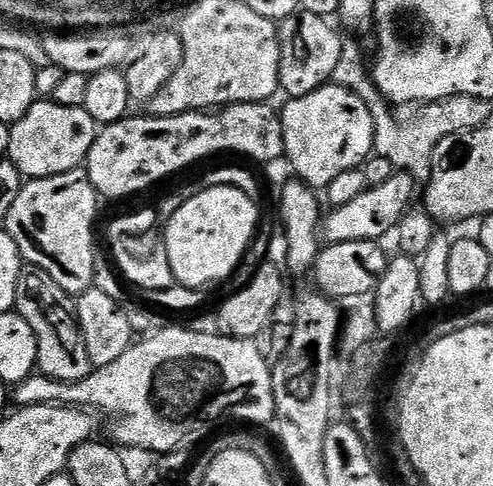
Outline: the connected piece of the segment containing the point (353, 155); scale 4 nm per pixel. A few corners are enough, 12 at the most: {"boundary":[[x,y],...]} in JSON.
{"boundary":[[327,85],[281,108],[284,159],[330,187],[374,150],[368,105]]}

